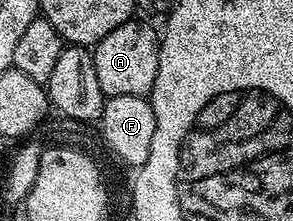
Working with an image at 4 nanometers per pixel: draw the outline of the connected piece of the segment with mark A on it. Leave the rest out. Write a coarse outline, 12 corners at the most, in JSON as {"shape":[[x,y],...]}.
{"shape":[[139,19],[92,49],[105,98],[148,97],[158,33]]}

